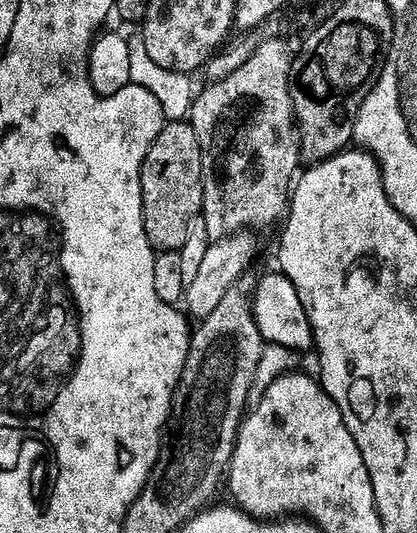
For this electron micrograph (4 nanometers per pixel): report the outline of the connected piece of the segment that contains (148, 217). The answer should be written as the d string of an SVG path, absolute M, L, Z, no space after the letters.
M187 119L170 120L164 129L150 142L146 158L140 163L140 193L142 194L142 222L146 238L156 252L179 252L189 233L190 218L201 215L204 206L204 175L202 154L198 146L198 134L194 134Z

